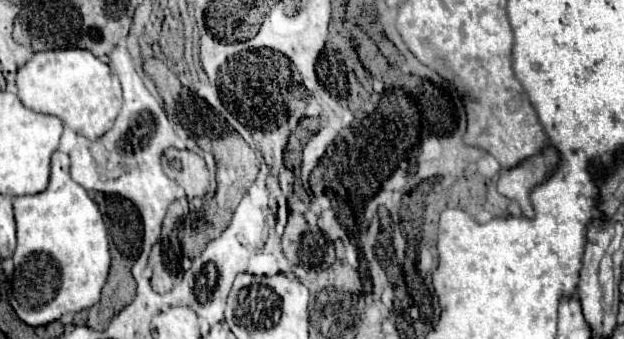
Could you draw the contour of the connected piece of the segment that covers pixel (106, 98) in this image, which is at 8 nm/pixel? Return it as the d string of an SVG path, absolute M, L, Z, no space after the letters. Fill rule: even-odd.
M86 49L34 53L34 57L18 69L16 85L24 107L36 113L56 115L66 127L88 139L102 137L112 127L122 105L122 89L116 73Z

